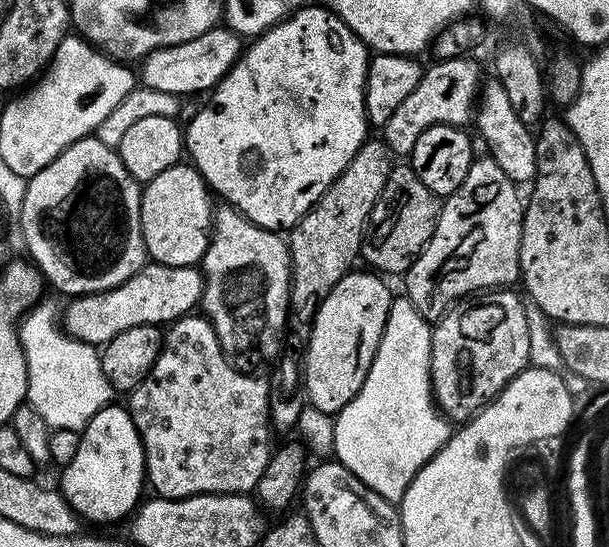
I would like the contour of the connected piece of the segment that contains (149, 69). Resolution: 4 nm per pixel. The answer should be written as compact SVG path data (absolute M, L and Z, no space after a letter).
M219 26L200 34L192 42L180 42L176 46L150 52L141 61L140 80L145 87L163 91L179 98L186 98L193 92L209 93L232 70L232 66L244 55L243 37L225 26Z

